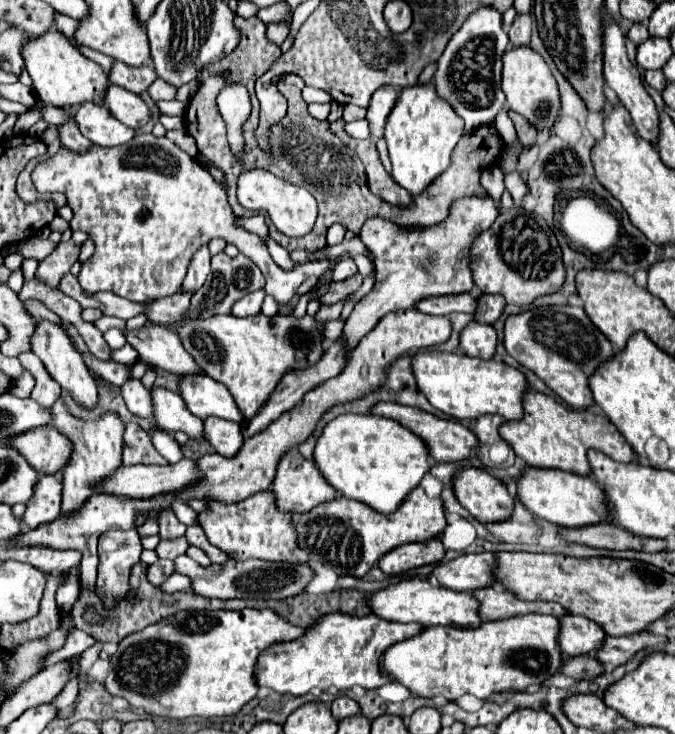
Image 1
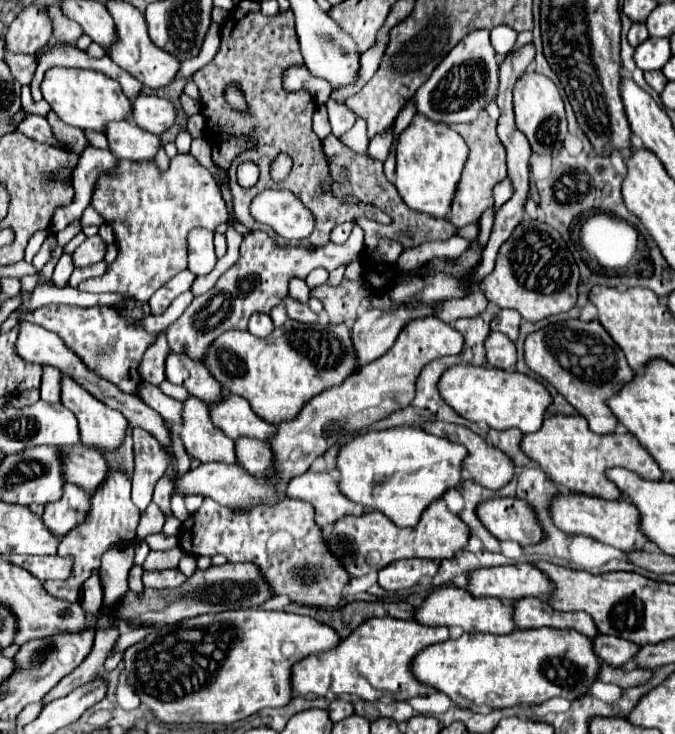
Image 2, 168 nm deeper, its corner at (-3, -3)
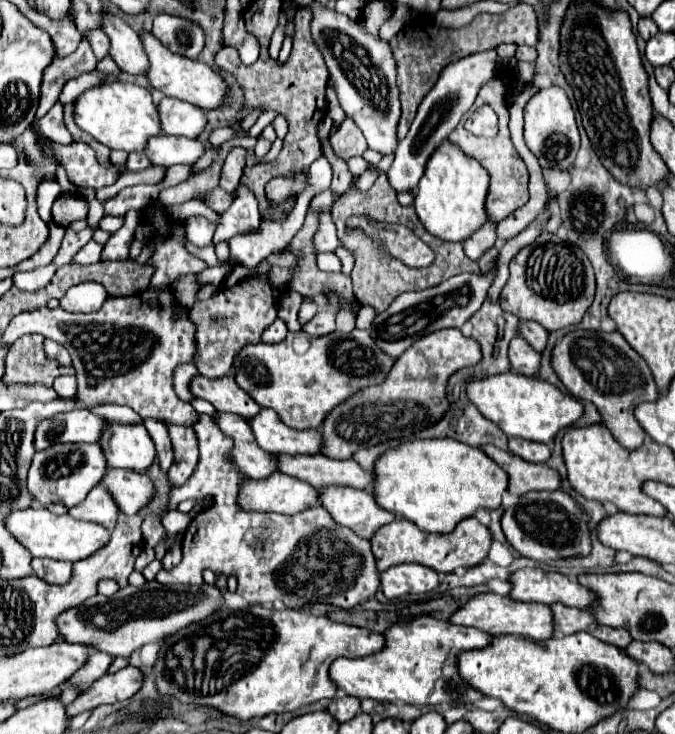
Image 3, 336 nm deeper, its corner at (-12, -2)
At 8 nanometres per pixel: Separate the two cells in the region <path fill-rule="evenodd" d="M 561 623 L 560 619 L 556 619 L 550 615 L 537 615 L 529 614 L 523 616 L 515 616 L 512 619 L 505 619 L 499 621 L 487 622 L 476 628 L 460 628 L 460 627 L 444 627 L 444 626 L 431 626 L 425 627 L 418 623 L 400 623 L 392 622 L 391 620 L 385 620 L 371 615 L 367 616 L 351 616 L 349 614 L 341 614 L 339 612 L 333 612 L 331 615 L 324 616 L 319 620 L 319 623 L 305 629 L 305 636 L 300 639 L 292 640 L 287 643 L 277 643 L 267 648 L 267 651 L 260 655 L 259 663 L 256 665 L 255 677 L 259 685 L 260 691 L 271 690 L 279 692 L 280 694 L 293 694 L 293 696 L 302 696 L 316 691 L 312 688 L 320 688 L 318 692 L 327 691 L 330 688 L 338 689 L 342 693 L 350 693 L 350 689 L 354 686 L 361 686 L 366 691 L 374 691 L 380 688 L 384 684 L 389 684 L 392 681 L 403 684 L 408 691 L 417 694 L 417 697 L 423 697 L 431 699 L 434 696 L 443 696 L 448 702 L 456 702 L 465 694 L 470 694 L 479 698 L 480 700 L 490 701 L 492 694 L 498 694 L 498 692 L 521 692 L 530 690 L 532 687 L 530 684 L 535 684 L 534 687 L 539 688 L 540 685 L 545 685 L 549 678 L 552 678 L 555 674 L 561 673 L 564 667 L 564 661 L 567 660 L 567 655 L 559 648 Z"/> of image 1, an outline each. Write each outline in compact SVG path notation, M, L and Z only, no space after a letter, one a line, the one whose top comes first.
M333 612L324 616L319 623L305 629L305 636L287 643L277 643L260 655L255 677L260 691L271 690L280 694L302 696L316 691L338 689L350 693L354 686L374 691L393 681L382 669L384 652L410 637L422 633L425 626L418 623L392 622L371 615L351 616Z
M529 614L515 616L512 619L487 622L476 628L431 626L419 635L393 644L384 652L382 669L392 677L393 681L403 684L408 691L417 697L431 699L443 696L448 702L456 702L465 694L470 694L480 700L490 701L492 694L498 692L521 692L530 690L530 684L539 688L545 685L549 678L561 673L567 655L559 648L561 623L550 615Z

